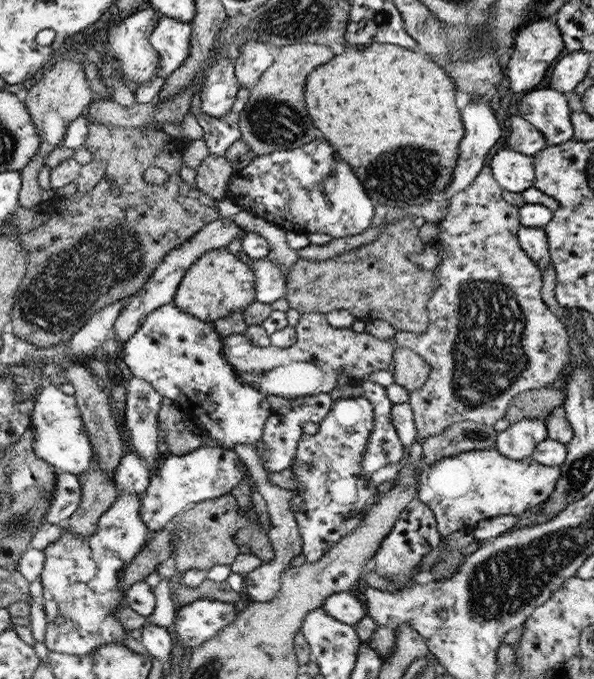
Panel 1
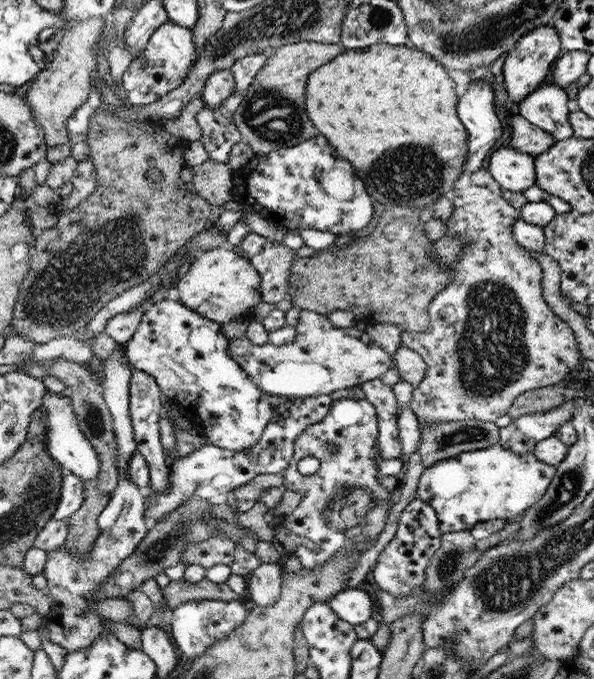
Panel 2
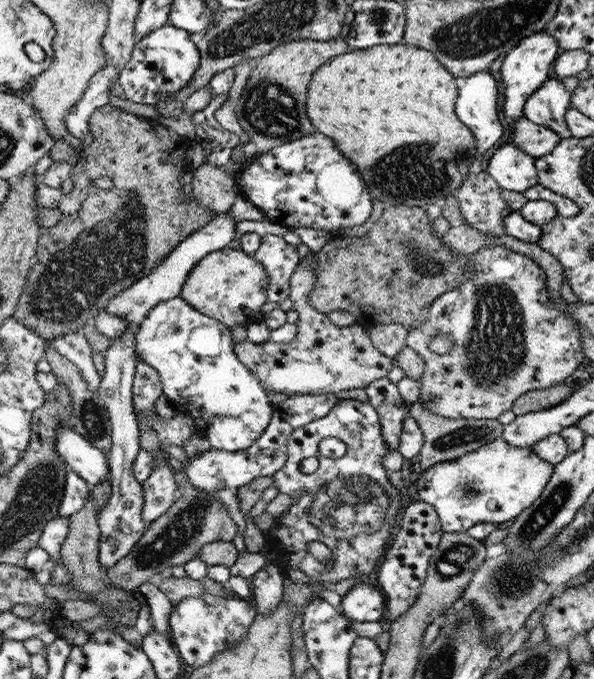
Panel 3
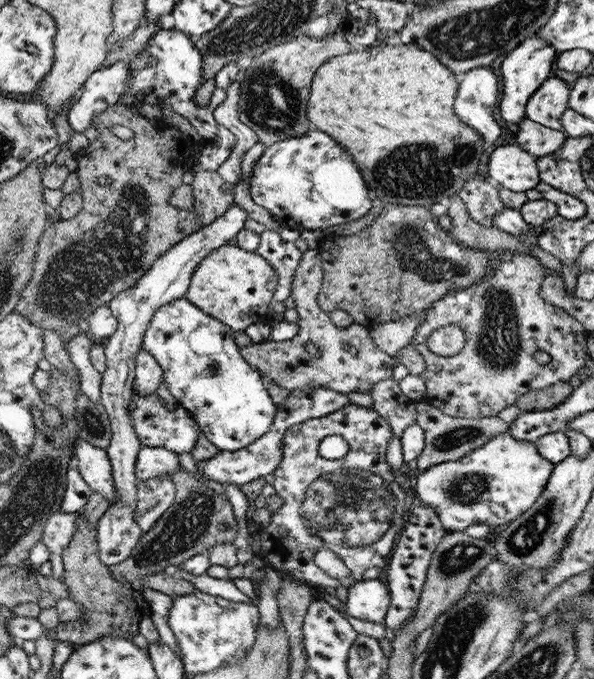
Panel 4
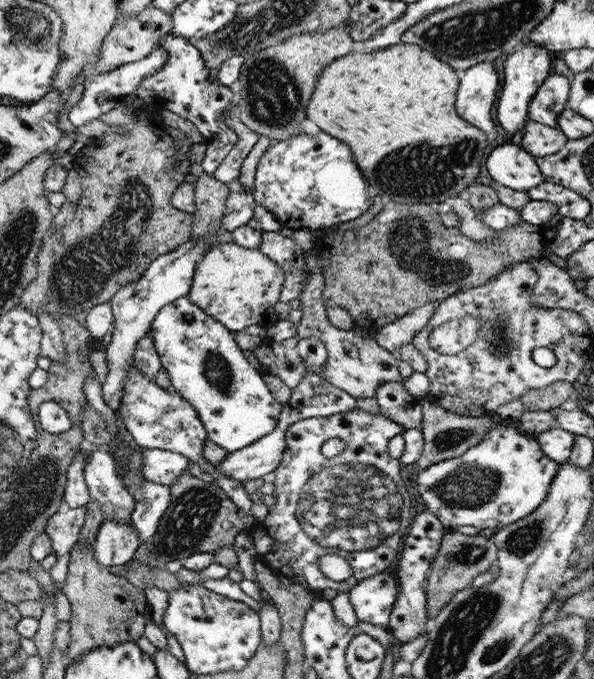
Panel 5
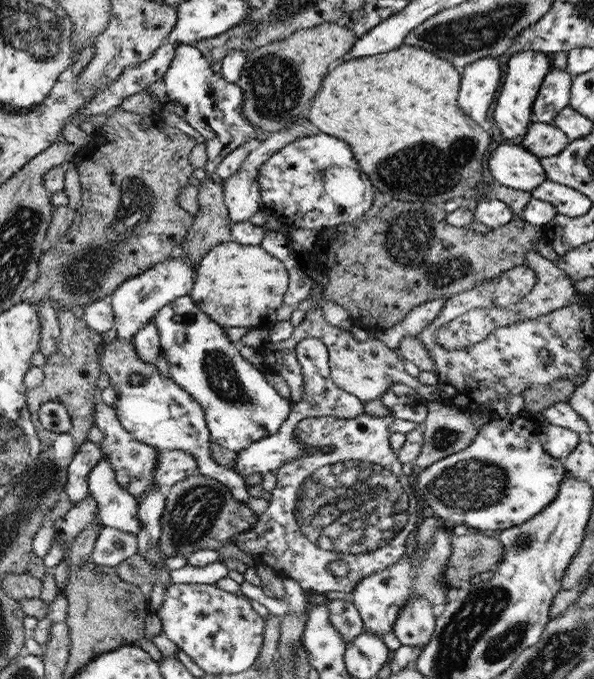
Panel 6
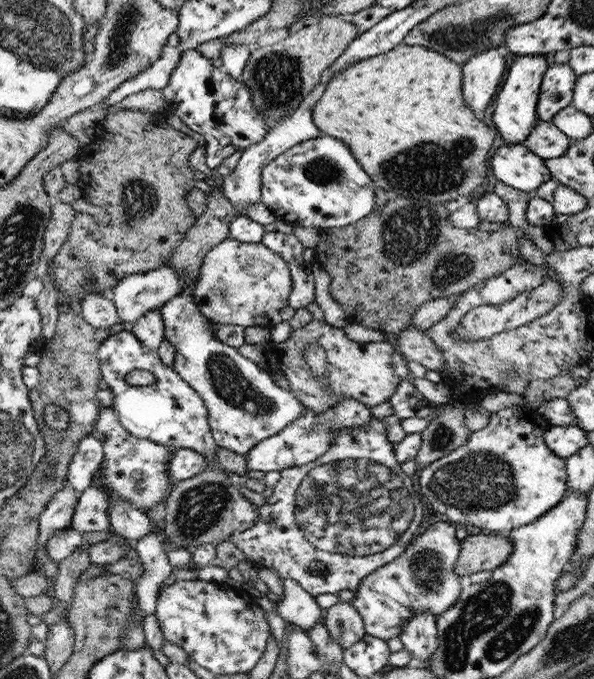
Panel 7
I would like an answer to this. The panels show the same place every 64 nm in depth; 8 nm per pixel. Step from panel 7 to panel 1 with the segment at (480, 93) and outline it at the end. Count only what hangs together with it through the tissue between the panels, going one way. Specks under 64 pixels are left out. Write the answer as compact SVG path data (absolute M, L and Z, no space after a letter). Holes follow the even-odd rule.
M473 96L466 108L462 110L462 120L464 120L464 126L466 126L466 136L460 142L460 162L456 164L454 178L452 178L450 186L445 190L446 197L449 199L455 196L456 193L466 189L478 177L478 174L480 174L480 171L482 171L486 164L486 158L488 158L492 146L502 136L502 128L494 115L494 111L492 111L488 100L484 101L483 97Z

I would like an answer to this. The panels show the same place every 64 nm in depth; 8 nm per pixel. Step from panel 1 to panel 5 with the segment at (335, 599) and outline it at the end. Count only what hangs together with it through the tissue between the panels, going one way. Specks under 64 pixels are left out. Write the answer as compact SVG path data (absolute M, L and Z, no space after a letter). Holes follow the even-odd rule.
M391 566L384 572L365 578L353 586L349 601L362 623L388 629L389 616L397 599L397 574Z

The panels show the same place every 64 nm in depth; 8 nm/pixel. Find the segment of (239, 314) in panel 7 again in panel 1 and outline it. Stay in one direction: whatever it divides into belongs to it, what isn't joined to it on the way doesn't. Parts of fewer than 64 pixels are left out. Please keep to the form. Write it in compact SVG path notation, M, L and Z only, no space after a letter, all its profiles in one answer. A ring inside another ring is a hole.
M215 248L203 254L184 274L173 299L184 312L212 322L223 319L234 311L245 309L256 301L256 277L253 270L228 248Z

